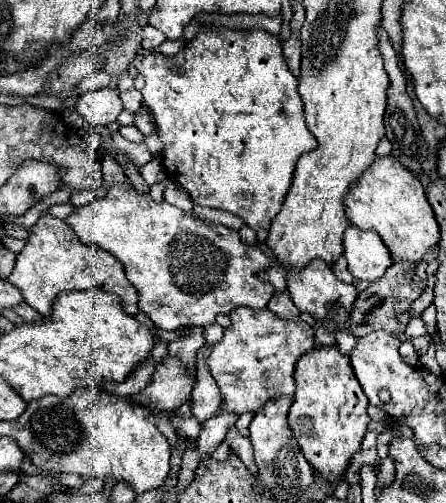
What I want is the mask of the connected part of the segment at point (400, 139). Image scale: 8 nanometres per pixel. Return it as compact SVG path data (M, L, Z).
M378 26L376 28L376 34L378 34L378 48L380 48L380 54L384 58L384 68L390 76L390 88L388 88L388 106L386 106L386 114L384 114L384 126L386 126L386 138L392 142L392 156L404 164L412 174L420 174L420 166L422 162L426 160L426 154L428 154L428 146L420 134L420 126L418 126L418 120L416 120L416 112L414 112L414 104L412 104L412 98L408 96L408 90L406 90L406 76L402 74L400 70L400 60L398 60L398 54L392 46L392 40L388 36L388 32Z

